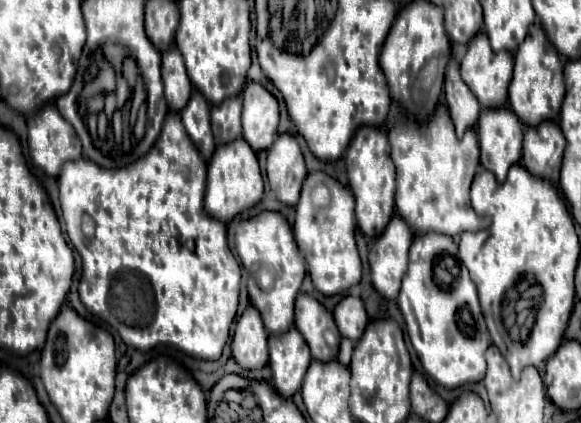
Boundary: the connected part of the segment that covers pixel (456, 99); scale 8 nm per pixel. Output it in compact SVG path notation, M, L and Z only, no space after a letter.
M451 58L447 66L447 76L445 76L445 104L449 108L449 116L453 120L455 132L459 138L463 138L465 130L475 128L481 106L473 92L465 86L459 74L459 64L455 58Z

